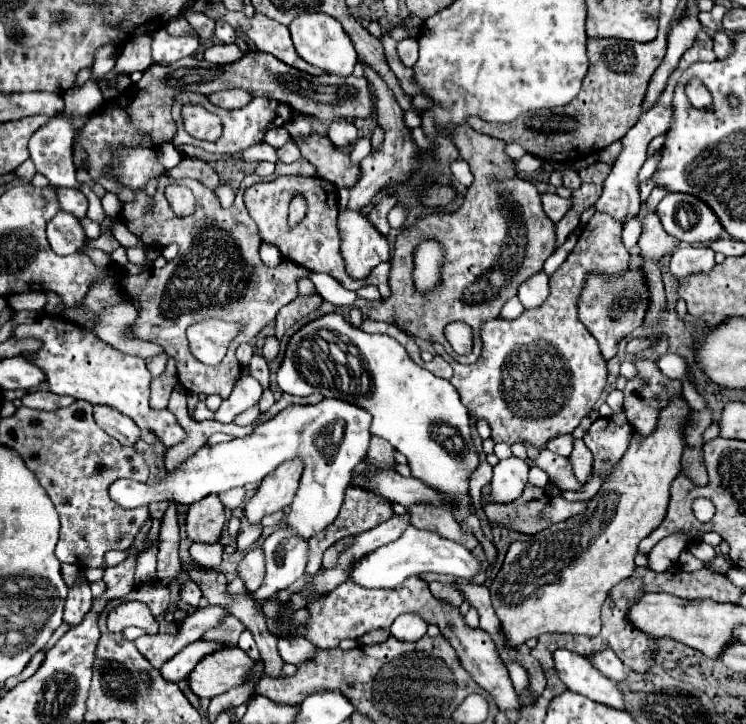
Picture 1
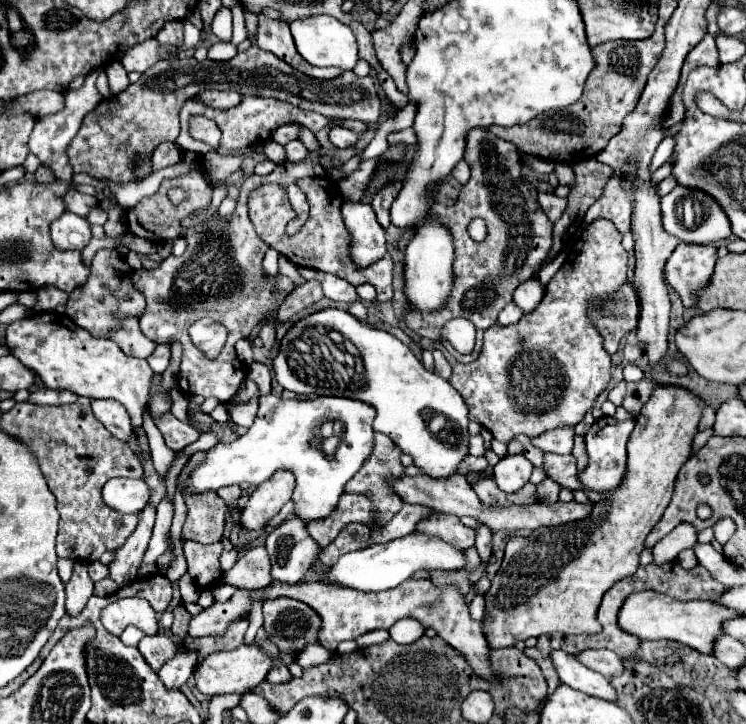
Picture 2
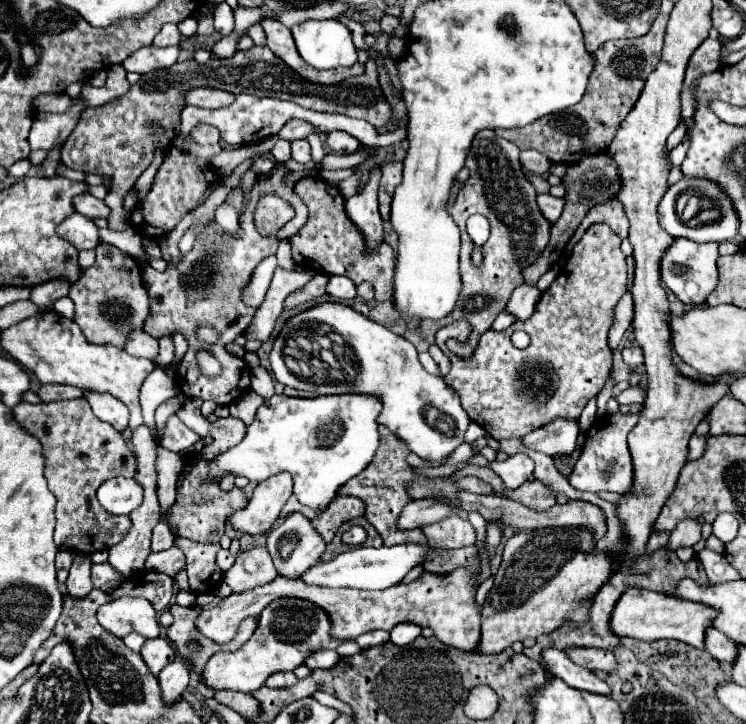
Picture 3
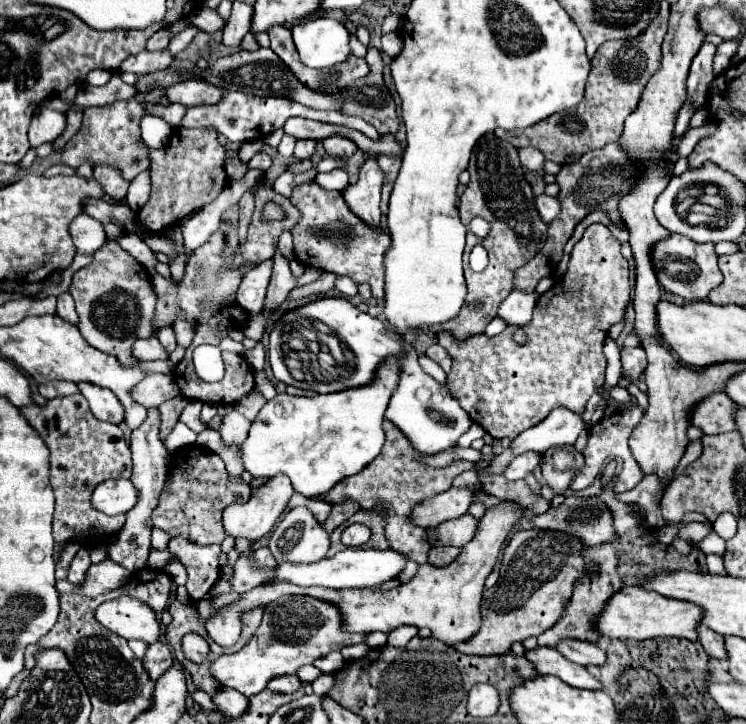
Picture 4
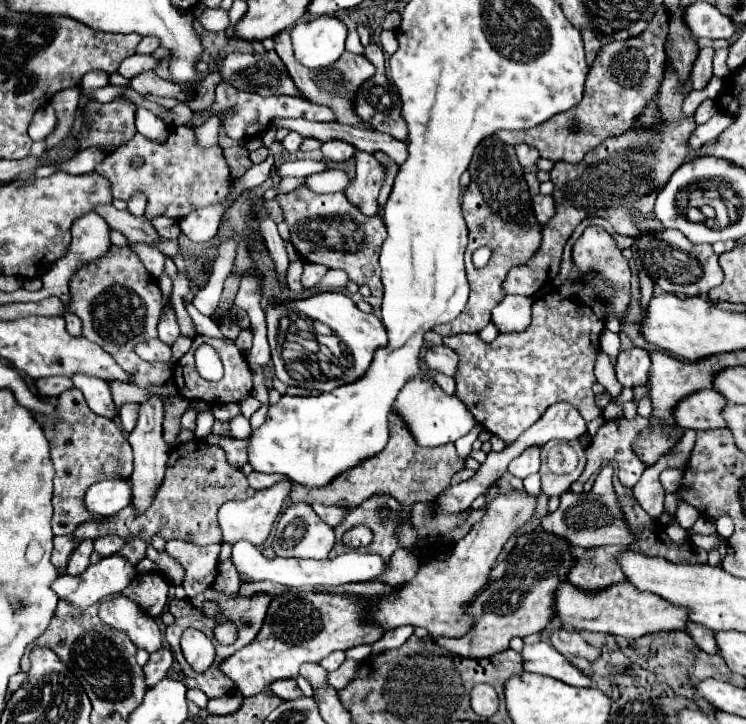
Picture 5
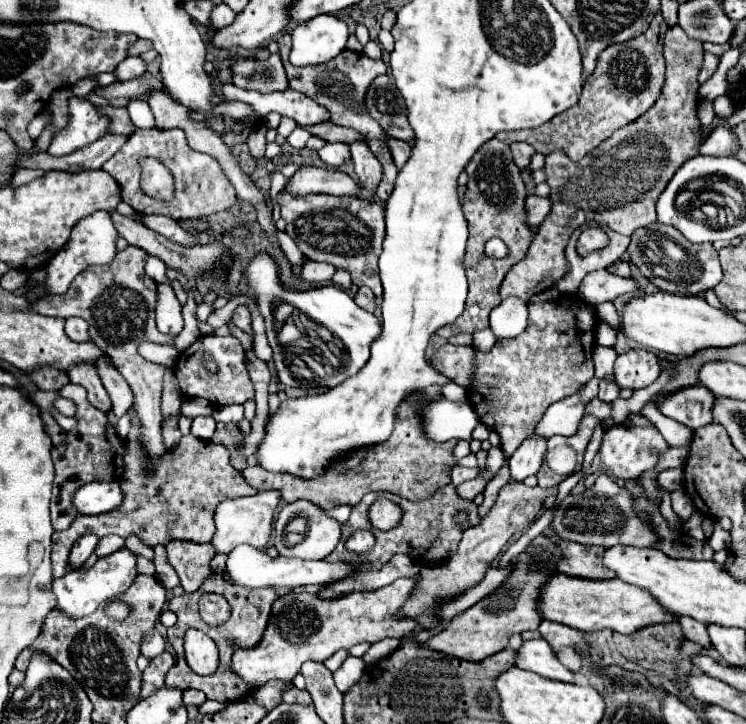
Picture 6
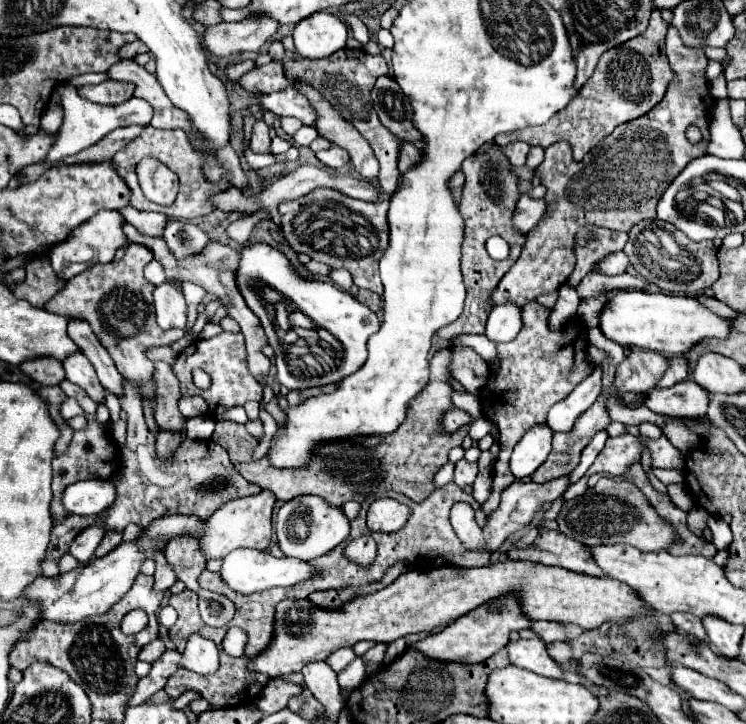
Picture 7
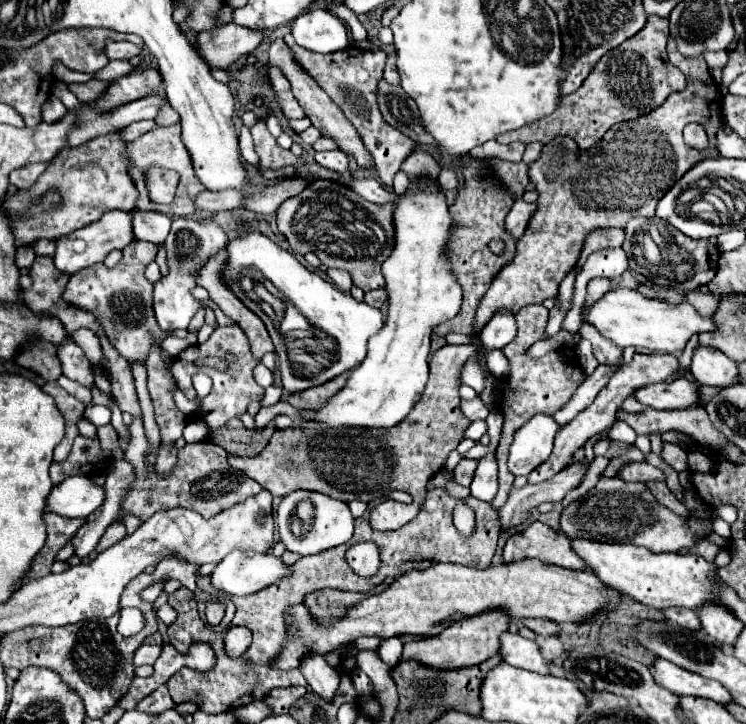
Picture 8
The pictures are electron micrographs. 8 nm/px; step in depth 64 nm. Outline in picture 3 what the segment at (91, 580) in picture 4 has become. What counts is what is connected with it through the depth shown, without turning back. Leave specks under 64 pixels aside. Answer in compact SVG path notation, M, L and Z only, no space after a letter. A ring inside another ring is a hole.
M108 562L104 564L92 564L92 582L94 588L100 588L106 582L118 582L120 576L114 572L114 568L110 568Z

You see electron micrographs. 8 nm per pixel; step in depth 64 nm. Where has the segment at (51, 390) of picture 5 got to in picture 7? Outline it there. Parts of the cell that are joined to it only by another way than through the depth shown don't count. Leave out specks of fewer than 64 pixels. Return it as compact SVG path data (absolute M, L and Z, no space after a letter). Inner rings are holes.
M50 358L30 360L30 362L22 364L20 368L26 376L30 376L32 380L36 380L42 386L56 386L62 380L66 380L66 372L64 372L62 364L58 364L56 360L50 360Z

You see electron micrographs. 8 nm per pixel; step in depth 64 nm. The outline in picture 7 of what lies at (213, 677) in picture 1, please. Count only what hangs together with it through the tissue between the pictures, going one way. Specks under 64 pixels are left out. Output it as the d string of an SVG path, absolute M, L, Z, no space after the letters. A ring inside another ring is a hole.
M506 560L502 564L466 570L452 566L430 572L410 570L390 586L366 596L356 596L344 606L332 610L314 606L308 598L278 602L272 640L258 656L248 660L248 670L270 678L288 676L292 672L300 672L306 662L326 660L338 648L354 646L360 640L388 644L408 634L432 632L436 626L448 626L480 604L508 592L516 592L520 596L522 610L532 620L576 624L582 630L600 628L604 622L620 626L634 616L646 616L650 610L632 588L614 578L576 574L556 566L532 564L528 560Z

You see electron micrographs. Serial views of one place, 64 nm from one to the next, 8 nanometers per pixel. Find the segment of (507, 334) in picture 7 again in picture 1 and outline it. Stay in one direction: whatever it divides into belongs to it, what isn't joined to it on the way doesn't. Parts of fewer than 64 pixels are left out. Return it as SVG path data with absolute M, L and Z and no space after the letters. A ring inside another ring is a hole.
M540 270L536 274L532 274L528 280L524 280L524 284L518 288L518 298L524 304L524 308L538 308L550 294L550 284L548 284L550 276Z

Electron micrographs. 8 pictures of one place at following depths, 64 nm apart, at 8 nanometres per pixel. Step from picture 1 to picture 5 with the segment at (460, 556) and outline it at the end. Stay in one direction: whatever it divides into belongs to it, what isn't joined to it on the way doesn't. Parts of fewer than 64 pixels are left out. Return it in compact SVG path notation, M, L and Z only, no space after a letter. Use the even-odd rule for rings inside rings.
M240 540L234 544L232 550L232 560L238 570L238 574L252 578L254 582L258 580L272 580L284 586L342 586L342 584L358 584L358 582L372 582L380 578L386 570L390 560L382 558L378 554L368 554L368 552L356 552L350 550L346 554L340 554L336 558L324 558L324 560L298 560L298 558L274 558L268 560L262 556L262 552L246 542Z

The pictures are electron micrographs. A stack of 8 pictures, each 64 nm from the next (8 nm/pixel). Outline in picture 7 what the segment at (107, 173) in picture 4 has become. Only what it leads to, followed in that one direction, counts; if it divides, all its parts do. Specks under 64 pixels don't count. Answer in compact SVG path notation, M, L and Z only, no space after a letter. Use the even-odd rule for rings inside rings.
M146 126L142 130L142 134L138 138L134 138L130 144L126 144L114 158L112 158L112 164L114 164L114 170L118 172L118 176L122 180L126 180L126 186L130 188L130 206L134 206L136 210L142 210L142 212L160 212L160 214L166 214L168 218L178 218L178 220L190 220L190 218L198 218L198 216L206 216L210 214L214 208L212 206L212 194L218 194L218 192L226 192L230 188L230 184L210 184L210 180L206 178L204 174L204 156L188 142L186 134L182 130L158 130L158 128L152 128L152 126ZM144 156L152 156L152 158L158 158L160 162L164 162L172 172L178 174L180 178L180 190L178 190L178 198L172 206L158 206L154 202L150 202L142 190L140 190L140 184L138 184L138 176L136 176L136 164L144 158Z

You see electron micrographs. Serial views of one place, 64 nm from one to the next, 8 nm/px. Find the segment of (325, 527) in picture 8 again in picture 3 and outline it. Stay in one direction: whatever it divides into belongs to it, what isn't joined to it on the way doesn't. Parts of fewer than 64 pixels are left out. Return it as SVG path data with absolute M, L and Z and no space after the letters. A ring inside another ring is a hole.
M290 514L286 520L282 520L278 526L274 526L268 534L266 548L272 556L272 562L276 566L276 572L284 578L300 578L310 566L320 562L320 556L326 548L326 542L310 528L310 520L302 514Z

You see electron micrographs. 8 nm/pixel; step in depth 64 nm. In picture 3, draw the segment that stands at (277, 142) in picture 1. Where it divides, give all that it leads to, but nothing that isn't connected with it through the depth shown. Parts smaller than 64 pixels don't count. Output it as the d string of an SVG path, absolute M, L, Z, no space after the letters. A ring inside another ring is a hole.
M290 120L282 126L282 130L278 132L278 138L292 142L298 138L306 138L310 132L314 132L314 128L310 128L310 124L306 124L304 120Z

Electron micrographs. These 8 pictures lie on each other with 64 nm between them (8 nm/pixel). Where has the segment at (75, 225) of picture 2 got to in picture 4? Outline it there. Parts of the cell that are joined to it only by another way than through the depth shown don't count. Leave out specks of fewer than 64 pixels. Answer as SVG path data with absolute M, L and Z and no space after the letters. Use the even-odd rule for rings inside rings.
M78 214L70 222L70 236L74 238L74 246L82 254L94 254L102 244L108 242L102 224L86 214Z

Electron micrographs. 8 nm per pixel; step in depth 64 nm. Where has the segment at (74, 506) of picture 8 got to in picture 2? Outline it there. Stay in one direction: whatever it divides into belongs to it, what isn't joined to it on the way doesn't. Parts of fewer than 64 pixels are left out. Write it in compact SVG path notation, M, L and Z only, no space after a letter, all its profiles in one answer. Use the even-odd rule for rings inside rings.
M114 478L106 482L102 496L106 498L106 504L118 512L140 512L150 502L152 490L144 480Z

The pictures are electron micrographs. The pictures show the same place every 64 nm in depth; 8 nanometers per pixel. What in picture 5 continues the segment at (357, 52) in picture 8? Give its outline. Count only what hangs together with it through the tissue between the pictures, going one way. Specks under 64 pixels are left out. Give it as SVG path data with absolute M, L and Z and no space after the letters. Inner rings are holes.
M286 30L278 32L274 36L274 50L282 58L282 62L286 64L294 84L304 92L304 96L308 100L312 100L314 104L330 106L330 110L338 116L340 124L350 124L350 126L358 126L358 128L372 128L370 124L366 124L366 122L358 120L358 116L354 116L354 90L358 88L358 84L362 84L364 80L368 80L374 74L374 66L366 60L366 56L344 52L342 60L334 62L330 68L316 68L316 70L312 70L312 68L306 68L306 66L298 64L294 60L294 50L292 50L292 42L290 42L290 34ZM374 154L374 156L376 156L376 160L386 168L384 186L382 186L382 190L380 190L380 200L378 200L380 208L384 208L386 200L388 200L388 196L390 196L390 190L392 190L394 178L396 178L396 172L398 172L398 164L396 164L394 160L390 160L390 156L386 156L386 154Z

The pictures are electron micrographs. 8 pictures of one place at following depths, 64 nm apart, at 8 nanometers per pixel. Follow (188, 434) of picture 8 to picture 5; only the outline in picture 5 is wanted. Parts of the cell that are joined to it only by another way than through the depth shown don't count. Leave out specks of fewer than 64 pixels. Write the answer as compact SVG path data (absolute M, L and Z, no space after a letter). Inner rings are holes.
M212 410L200 412L200 414L198 414L198 420L196 420L196 436L198 436L198 438L204 438L208 432L212 432L212 424L214 424Z

